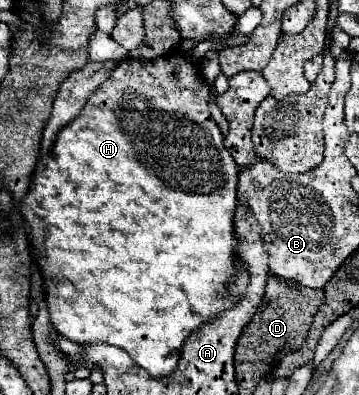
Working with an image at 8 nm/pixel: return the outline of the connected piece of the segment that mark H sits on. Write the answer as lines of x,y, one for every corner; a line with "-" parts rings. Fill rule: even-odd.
174,51
154,61
138,61
138,59
124,59
120,65
110,73
110,77
92,93
88,103
84,105
80,117
72,121
66,131
60,131
56,143
52,147
52,155
48,159
40,159
36,171
32,175
32,187
22,199
22,215
24,221
30,225
28,239
32,245
32,253
36,263
42,267
46,275
46,299
50,307
50,319
66,339
74,343
108,343
114,347
124,349
140,367
144,367
154,379
168,377
176,371
180,351
186,339
196,333
204,323
216,319
218,313
228,311
240,303
246,295
246,287
250,283
250,273
242,257
238,255
240,239
234,231
234,213
236,213
236,187
238,187
238,167
222,143
222,133
216,121
210,117
208,111
208,95
210,87
204,81
198,65
200,61
194,59
186,51
-
134,99
146,99
148,109
140,111
134,107

